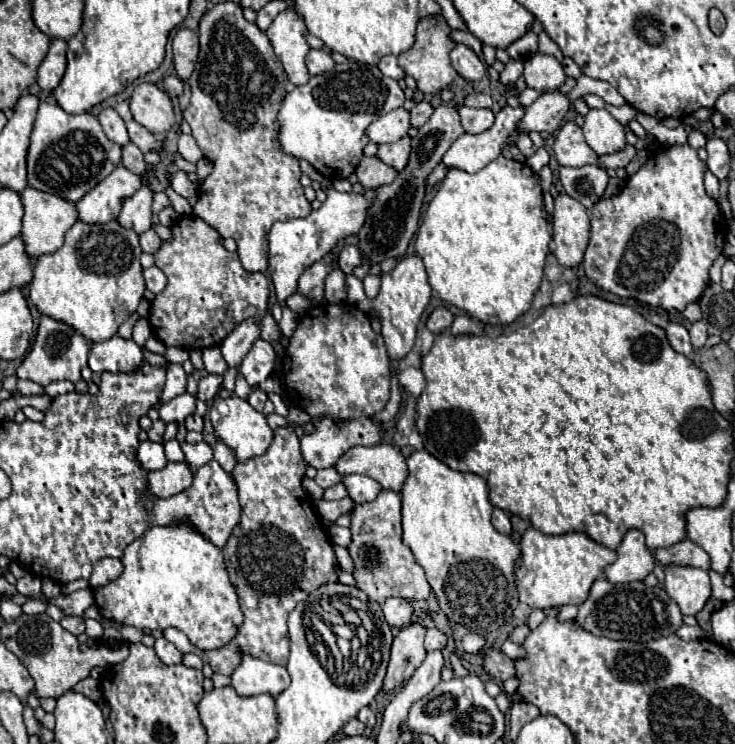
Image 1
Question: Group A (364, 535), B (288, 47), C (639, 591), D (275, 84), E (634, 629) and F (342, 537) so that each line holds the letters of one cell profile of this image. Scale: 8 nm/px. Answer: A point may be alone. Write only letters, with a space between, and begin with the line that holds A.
A
B
C E
D
F

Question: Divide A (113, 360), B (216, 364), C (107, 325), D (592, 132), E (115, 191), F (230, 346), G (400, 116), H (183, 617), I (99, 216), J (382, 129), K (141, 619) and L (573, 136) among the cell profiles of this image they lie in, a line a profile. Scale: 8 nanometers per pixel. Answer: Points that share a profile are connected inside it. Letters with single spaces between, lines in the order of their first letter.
A
B
C
D
E I
F
G J
H K
L

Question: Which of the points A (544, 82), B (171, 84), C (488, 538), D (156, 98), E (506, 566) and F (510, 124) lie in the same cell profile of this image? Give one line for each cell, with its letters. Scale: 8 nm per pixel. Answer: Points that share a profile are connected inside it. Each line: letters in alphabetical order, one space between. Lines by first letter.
A
B
C E
D
F

